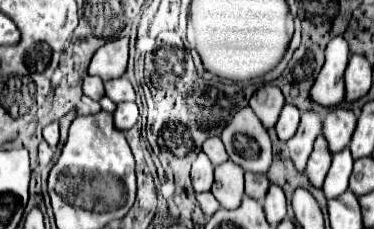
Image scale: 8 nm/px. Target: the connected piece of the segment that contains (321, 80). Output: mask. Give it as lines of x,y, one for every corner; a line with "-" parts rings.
335,37
333,41
329,41
325,49
325,65
309,89
311,101
323,107
337,107
343,103
345,97
343,73
347,61
349,61
347,41
343,37

